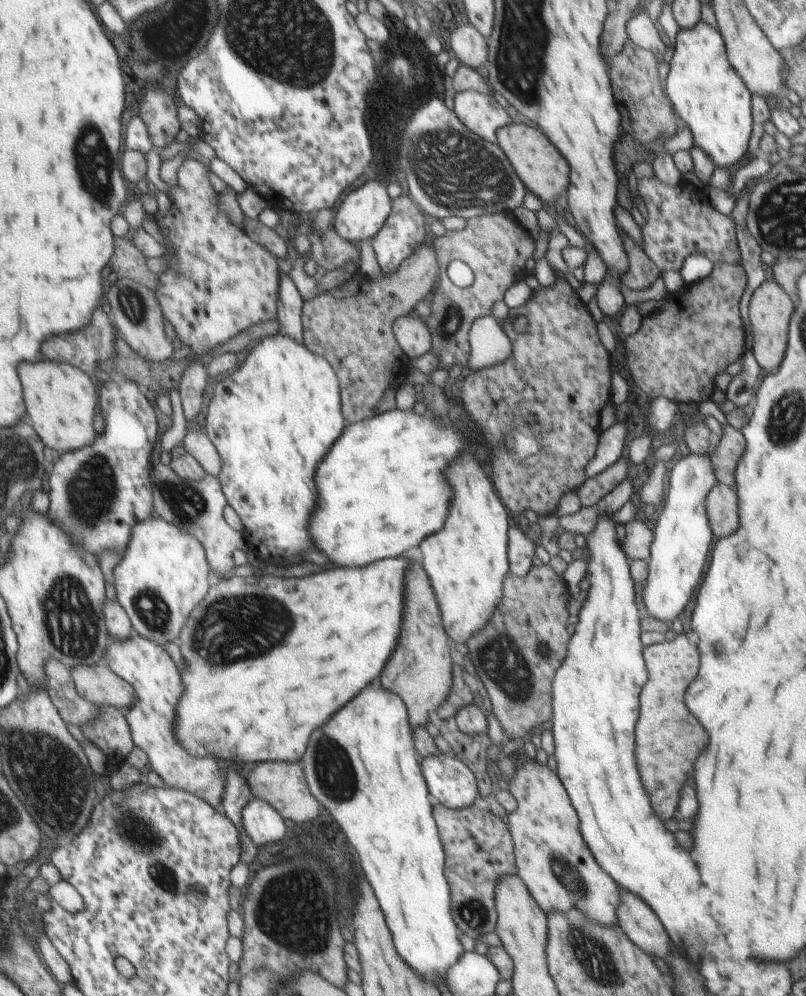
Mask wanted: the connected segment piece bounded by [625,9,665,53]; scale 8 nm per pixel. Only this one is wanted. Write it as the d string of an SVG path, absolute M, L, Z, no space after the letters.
M642 9L635 11L627 20L625 30L628 40L639 48L651 51L652 53L661 52L664 48L664 40L660 39L659 33L651 22L649 15Z

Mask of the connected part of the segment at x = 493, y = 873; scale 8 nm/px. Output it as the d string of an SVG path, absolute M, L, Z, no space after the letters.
M436 803L433 806L433 818L445 855L444 875L453 897L453 922L461 933L472 939L491 934L495 930L495 882L503 874L513 876L517 873L513 862L514 841L498 816L493 816L489 811L479 810L473 805L450 809Z

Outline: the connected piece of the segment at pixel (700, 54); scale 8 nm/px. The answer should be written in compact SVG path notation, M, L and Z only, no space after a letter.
M702 20L693 28L679 28L671 45L673 54L665 78L664 93L679 121L689 128L693 146L699 148L717 168L729 168L743 158L749 144L749 90L730 64L722 36Z

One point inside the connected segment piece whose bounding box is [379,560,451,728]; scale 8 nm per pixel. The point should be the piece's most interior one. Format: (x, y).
(423, 682)

